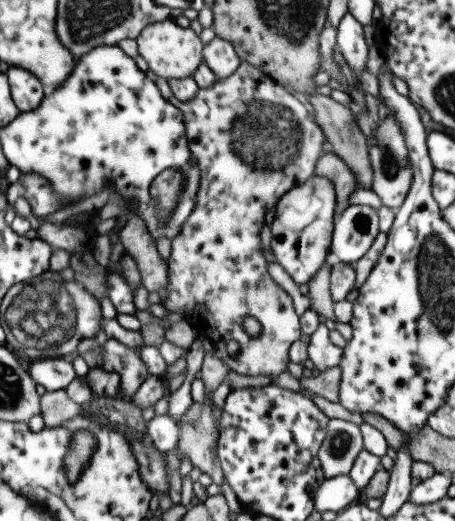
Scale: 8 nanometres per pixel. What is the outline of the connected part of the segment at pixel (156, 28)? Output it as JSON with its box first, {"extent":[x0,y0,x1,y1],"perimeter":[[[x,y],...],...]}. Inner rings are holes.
{"extent":[136,18,204,78],"perimeter":[[[169,18],[159,22],[149,23],[136,38],[138,54],[148,64],[148,68],[157,76],[166,78],[192,77],[203,60],[204,42],[191,29],[177,25],[174,19]]]}

